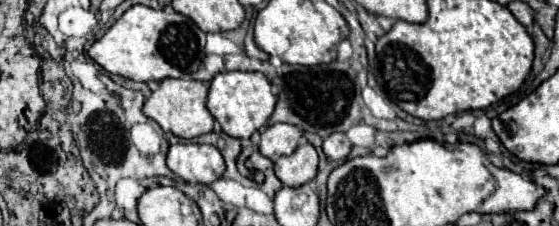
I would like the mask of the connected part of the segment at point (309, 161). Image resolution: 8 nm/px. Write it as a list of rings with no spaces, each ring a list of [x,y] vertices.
[[[302,142],[290,156],[282,156],[274,162],[274,172],[284,186],[298,188],[318,174],[318,152],[310,142]]]

